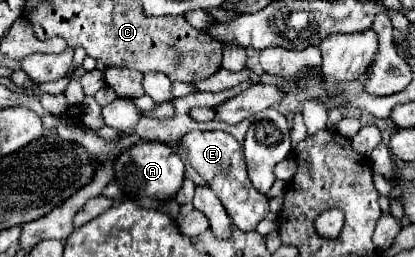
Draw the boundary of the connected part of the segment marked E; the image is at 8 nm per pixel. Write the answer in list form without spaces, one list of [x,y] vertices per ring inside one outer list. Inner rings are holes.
[[[192,130],[180,138],[178,146],[186,150],[186,158],[192,164],[192,168],[208,182],[208,186],[220,198],[220,202],[224,204],[234,226],[238,226],[244,232],[254,230],[256,224],[268,214],[268,198],[262,192],[258,192],[254,188],[254,184],[250,184],[242,144],[236,142],[236,138],[226,132]]]

